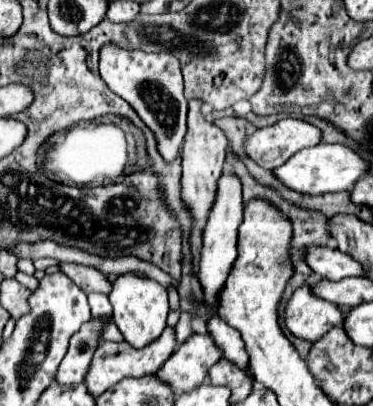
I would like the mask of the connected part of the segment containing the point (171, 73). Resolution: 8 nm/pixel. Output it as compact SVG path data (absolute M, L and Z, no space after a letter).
M109 43L101 49L99 71L109 89L117 93L121 99L125 99L141 117L141 121L153 131L157 139L157 151L161 153L163 161L173 163L179 155L183 137L187 133L187 103L183 97L183 77L175 55L119 49Z

